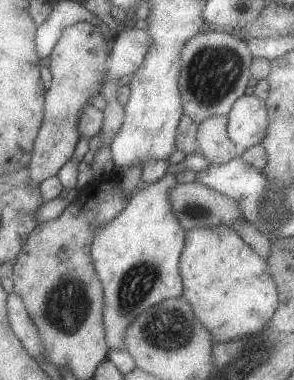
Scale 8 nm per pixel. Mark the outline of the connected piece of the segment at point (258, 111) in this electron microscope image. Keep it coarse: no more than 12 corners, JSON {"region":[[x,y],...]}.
{"region":[[240,96],[227,132],[240,151],[267,132],[265,100]]}

